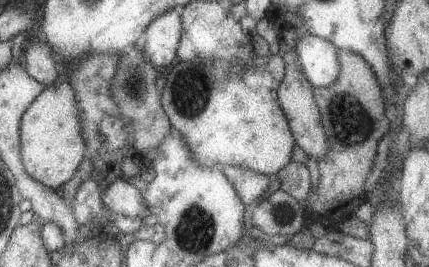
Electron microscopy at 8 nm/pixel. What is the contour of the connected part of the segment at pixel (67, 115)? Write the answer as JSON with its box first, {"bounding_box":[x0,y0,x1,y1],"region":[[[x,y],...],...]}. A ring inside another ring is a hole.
{"bounding_box":[20,79,84,190],"region":[[[58,79],[33,99],[20,120],[20,161],[31,179],[51,190],[59,190],[75,174],[84,157],[78,108],[68,81]]]}

